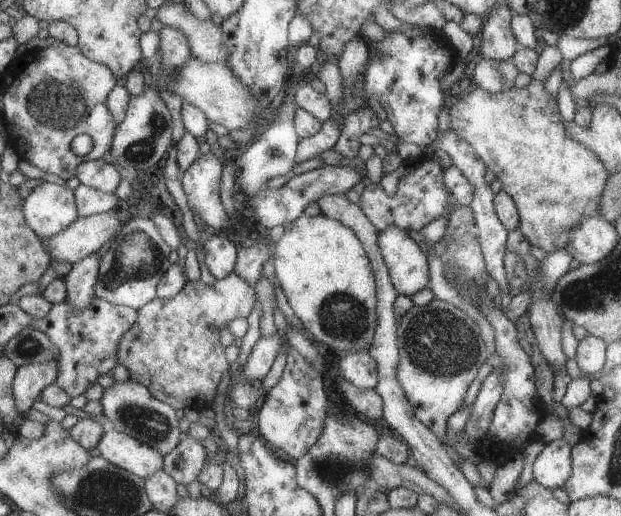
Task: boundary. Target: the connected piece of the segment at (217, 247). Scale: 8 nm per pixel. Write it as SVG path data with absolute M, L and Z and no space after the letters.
M213 236L206 241L206 264L209 272L215 276L216 280L224 279L234 272L236 265L236 254L241 248L241 244L233 242L227 236Z

